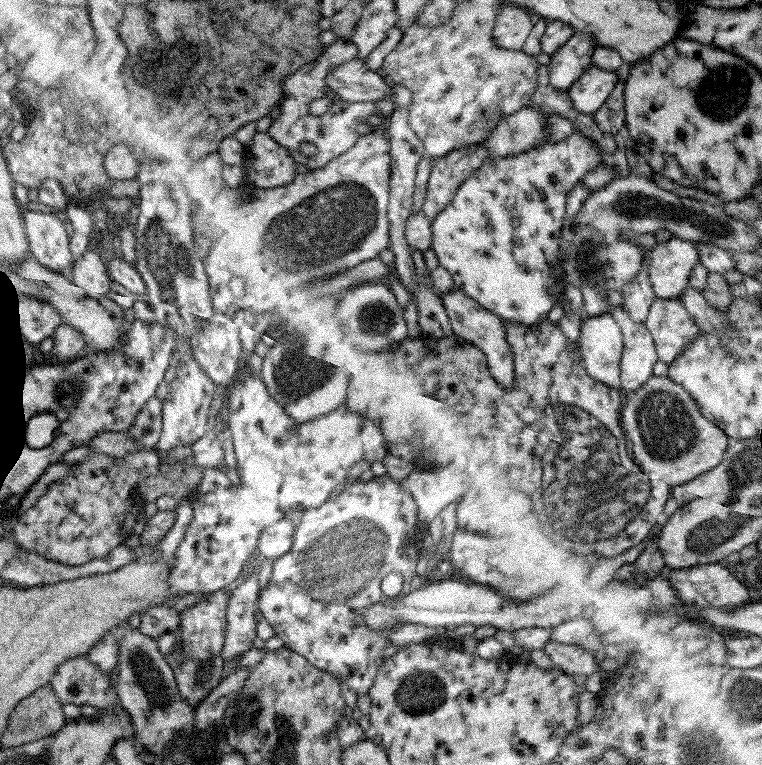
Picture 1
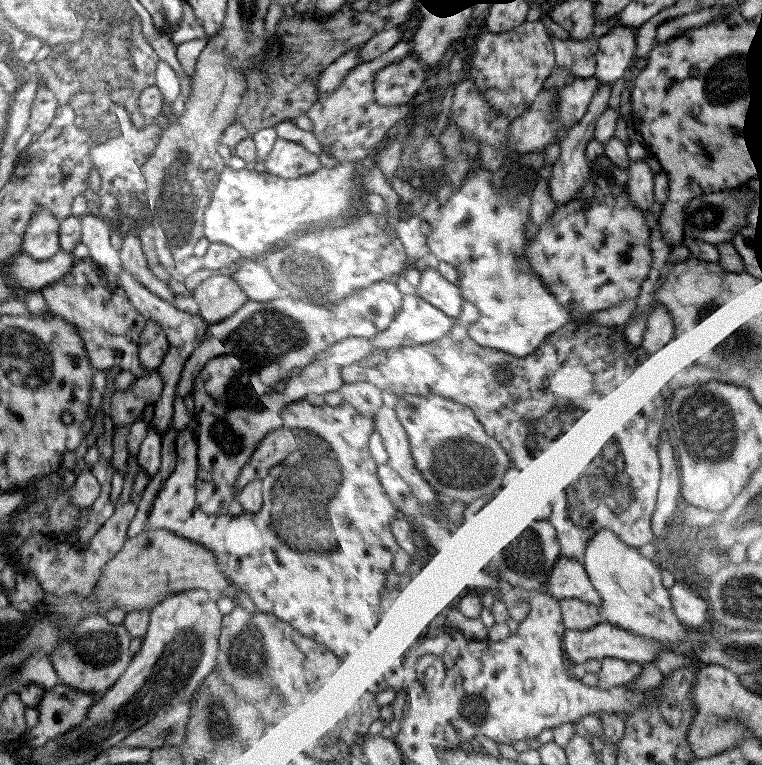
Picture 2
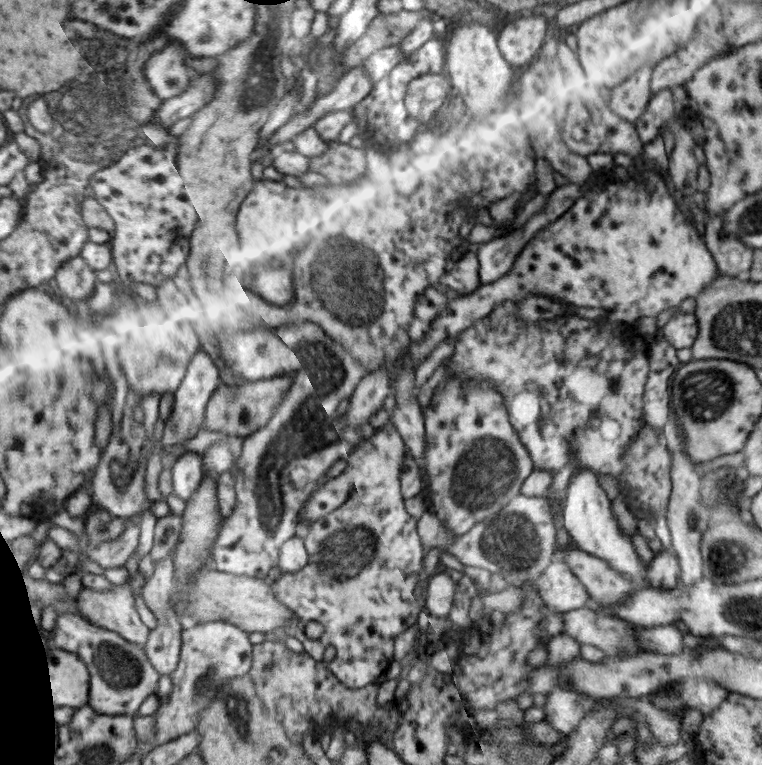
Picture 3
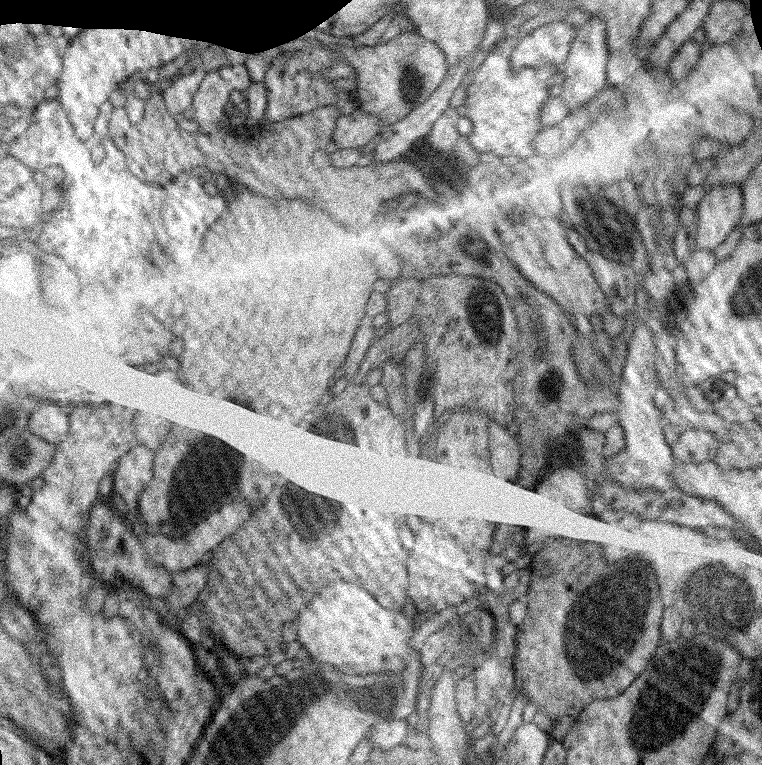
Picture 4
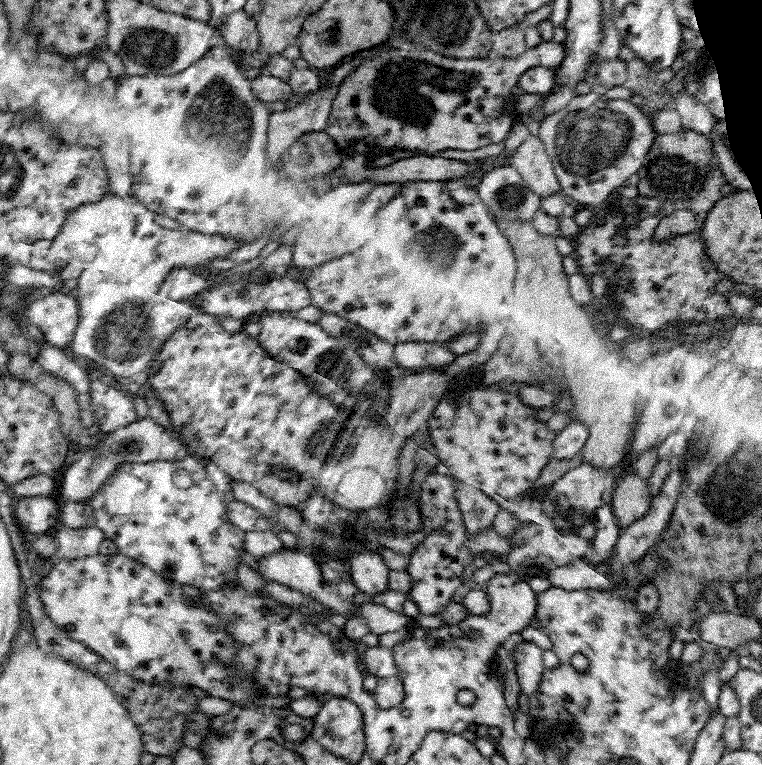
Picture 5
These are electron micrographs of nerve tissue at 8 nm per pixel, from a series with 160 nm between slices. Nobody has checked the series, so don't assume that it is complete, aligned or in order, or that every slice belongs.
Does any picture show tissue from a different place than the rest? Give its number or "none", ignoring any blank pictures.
4

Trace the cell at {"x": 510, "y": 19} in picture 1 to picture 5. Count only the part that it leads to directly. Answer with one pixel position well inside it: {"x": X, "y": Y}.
{"x": 58, "y": 316}

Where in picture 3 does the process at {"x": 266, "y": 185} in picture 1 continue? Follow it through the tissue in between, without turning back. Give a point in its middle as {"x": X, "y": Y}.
{"x": 342, "y": 163}

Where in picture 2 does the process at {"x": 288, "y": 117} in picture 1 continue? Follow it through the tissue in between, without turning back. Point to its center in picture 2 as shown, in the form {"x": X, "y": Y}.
{"x": 352, "y": 130}

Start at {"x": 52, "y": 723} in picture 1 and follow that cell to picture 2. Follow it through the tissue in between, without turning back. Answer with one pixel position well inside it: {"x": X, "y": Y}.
{"x": 8, "y": 722}

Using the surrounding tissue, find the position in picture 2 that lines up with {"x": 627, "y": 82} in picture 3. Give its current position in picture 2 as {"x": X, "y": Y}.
{"x": 591, "y": 80}

